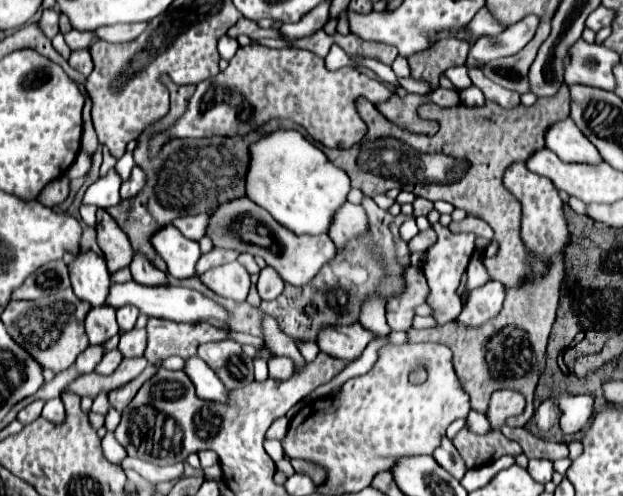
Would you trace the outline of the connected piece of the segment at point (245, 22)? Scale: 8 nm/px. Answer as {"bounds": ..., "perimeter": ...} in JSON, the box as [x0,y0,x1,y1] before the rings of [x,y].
{"bounds":[228,19,272,39],"perimeter":[[[240,19],[236,25],[232,25],[228,29],[228,37],[238,37],[238,35],[248,35],[250,39],[262,39],[262,37],[268,37],[272,31],[266,31],[266,29],[260,29],[254,21],[250,19]]]}

